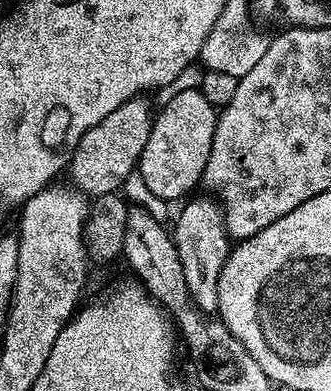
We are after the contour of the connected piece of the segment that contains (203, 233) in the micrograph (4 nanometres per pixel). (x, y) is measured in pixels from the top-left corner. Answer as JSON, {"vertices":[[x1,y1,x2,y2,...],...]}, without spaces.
{"vertices":[[208,194,203,195,193,195,187,201,189,204,176,216,176,225,171,225,170,235,178,250,178,262,182,262,182,278,186,278,192,303,197,304,201,312,212,314,217,311,218,278,222,274,222,266,226,266,230,237,219,200]]}

